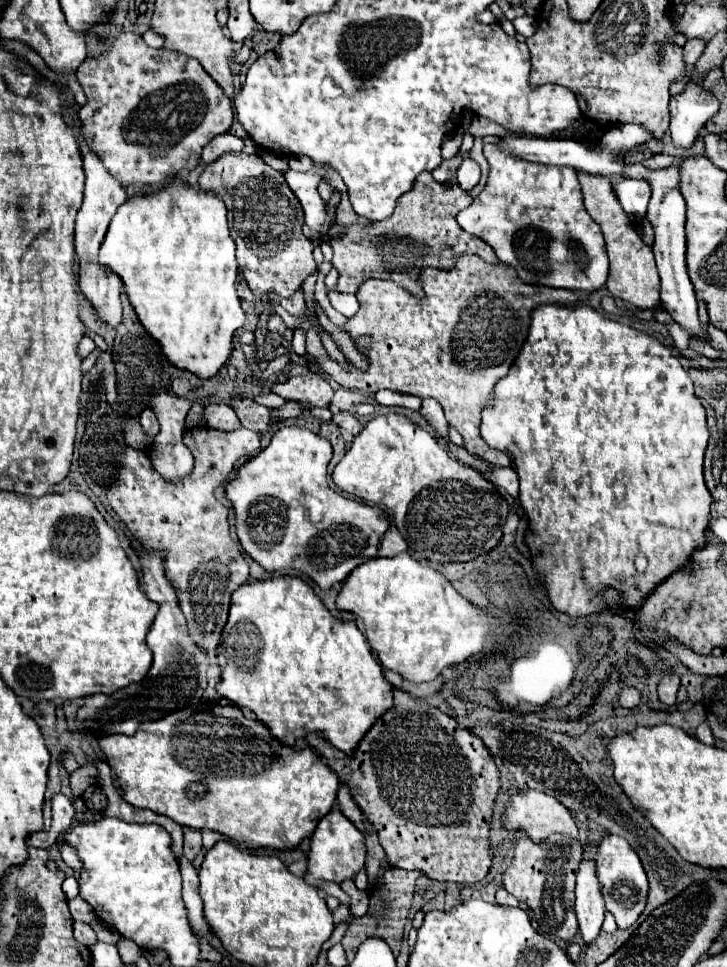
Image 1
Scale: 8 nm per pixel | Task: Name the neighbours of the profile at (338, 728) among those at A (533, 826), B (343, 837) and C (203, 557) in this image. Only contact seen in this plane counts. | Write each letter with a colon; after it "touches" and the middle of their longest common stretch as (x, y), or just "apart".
A: apart
B: apart
C: touches (227, 618)

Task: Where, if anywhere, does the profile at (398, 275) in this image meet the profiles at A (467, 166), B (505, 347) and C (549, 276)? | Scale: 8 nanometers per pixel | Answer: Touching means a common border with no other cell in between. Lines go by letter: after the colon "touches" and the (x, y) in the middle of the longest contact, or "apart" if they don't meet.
A: touches (459, 184)
B: touches (398, 284)
C: touches (473, 234)

